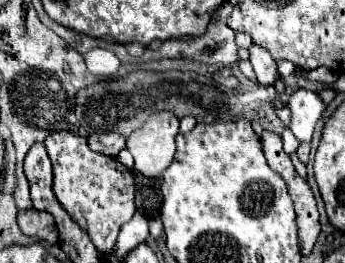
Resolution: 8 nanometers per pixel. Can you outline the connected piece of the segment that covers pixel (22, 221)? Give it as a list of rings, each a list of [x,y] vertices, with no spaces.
[[[26,209],[18,213],[18,225],[24,235],[38,237],[46,243],[56,245],[58,243],[58,229],[54,223],[54,217],[48,211],[38,211],[38,209]]]

